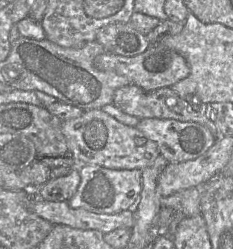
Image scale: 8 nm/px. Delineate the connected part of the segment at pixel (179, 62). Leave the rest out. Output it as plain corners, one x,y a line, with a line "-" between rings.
163,44
150,45
148,49
135,57
123,57
111,53
96,56
94,66
101,71
113,71
127,77
132,84
146,91
153,91
164,87
171,87
178,81
186,78
190,73
186,60
177,52

